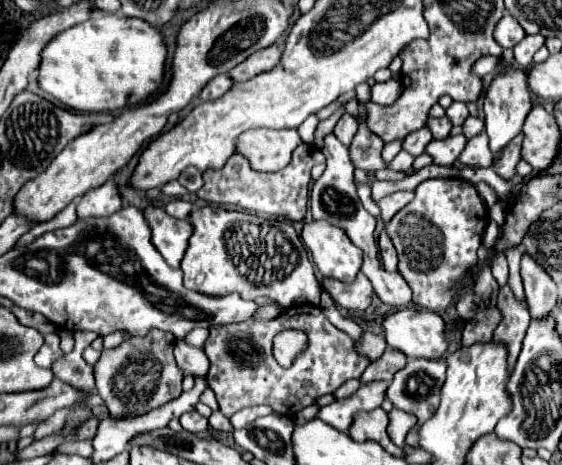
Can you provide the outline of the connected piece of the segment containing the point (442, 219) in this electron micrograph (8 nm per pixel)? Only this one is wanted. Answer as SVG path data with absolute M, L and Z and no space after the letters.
M428 179L420 183L414 193L416 197L394 215L394 219L386 225L386 231L392 237L398 251L398 271L414 293L412 301L416 305L426 307L428 311L442 311L456 295L456 281L462 279L474 265L474 259L478 259L476 251L482 243L484 229L490 221L488 207L478 197L476 187L464 179Z

